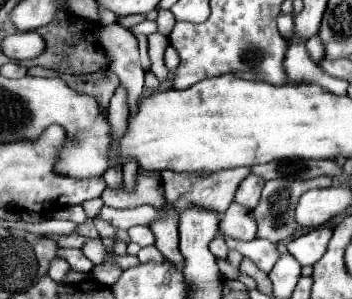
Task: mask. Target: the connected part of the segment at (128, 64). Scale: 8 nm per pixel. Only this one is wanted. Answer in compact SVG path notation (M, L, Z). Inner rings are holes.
M111 24L101 28L101 46L109 52L111 58L109 70L113 70L119 76L123 88L127 90L127 104L129 112L133 114L135 106L139 106L145 81L137 40L121 24Z

